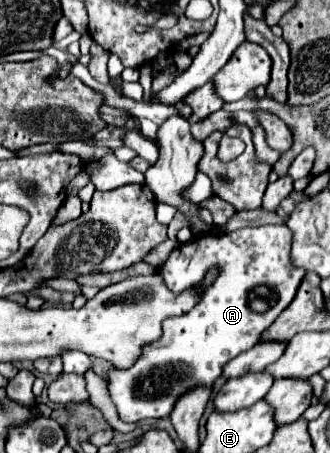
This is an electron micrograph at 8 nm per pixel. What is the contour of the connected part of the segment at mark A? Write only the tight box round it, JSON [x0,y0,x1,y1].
[109,225,305,423]

